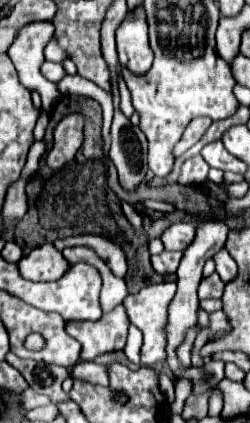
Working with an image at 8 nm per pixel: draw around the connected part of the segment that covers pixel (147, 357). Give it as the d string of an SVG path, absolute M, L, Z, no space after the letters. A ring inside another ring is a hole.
M158 283L148 285L140 289L138 295L128 295L128 299L122 303L128 311L130 323L134 323L144 333L144 345L142 345L142 365L156 365L166 361L164 353L164 335L162 327L166 323L166 309L170 299L176 293L176 283Z

